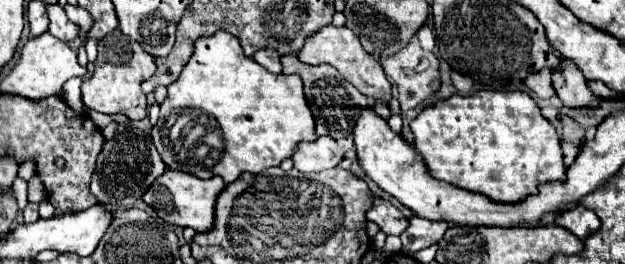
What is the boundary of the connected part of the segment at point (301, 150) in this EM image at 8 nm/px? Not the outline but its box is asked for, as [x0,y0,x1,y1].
[292,137,344,173]

